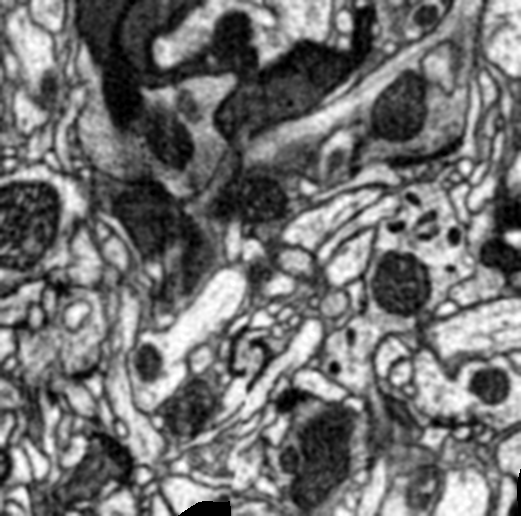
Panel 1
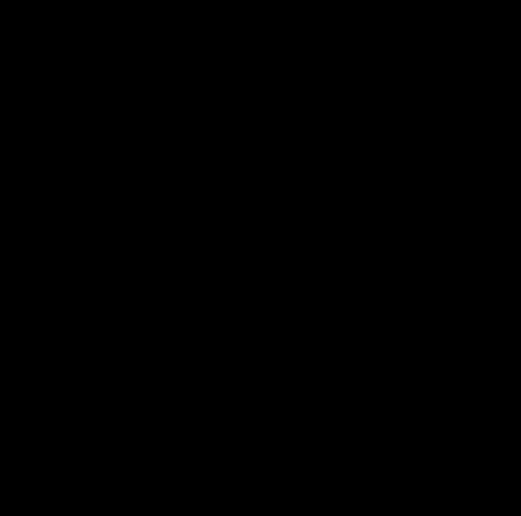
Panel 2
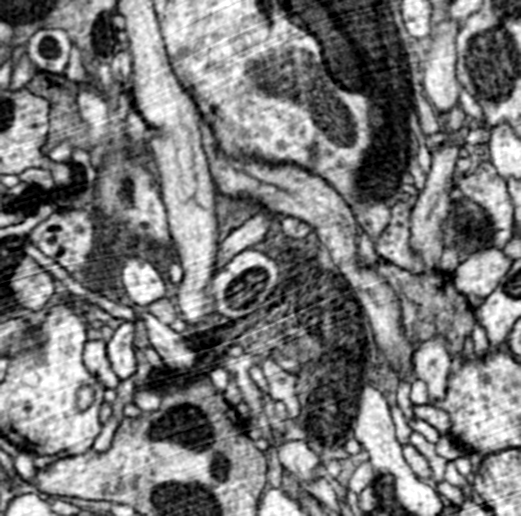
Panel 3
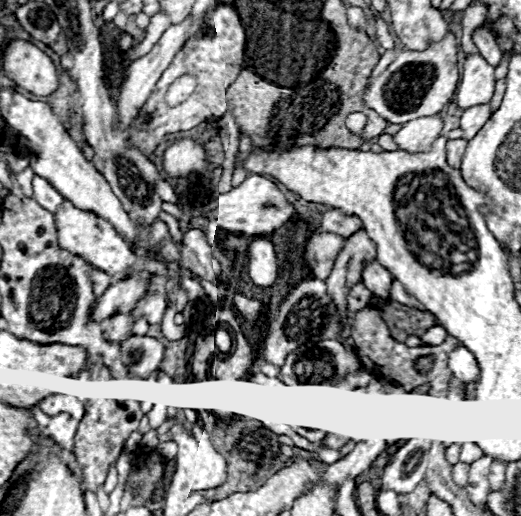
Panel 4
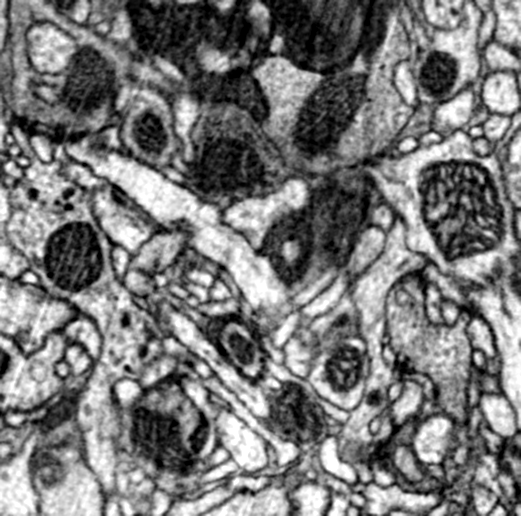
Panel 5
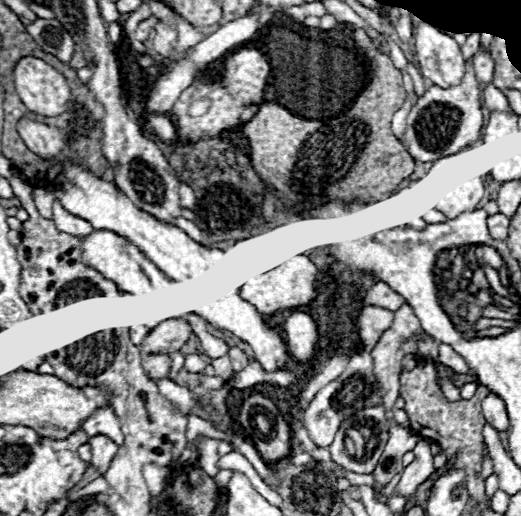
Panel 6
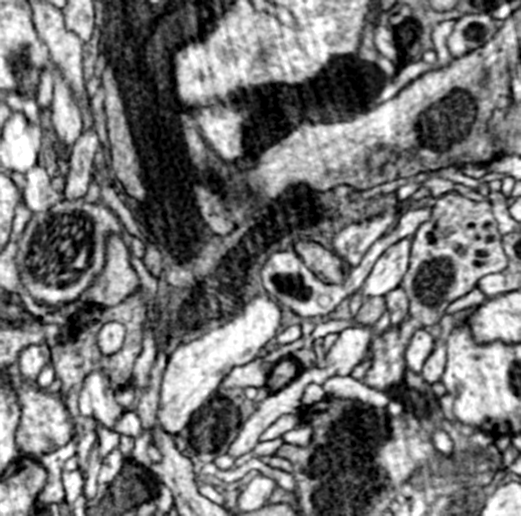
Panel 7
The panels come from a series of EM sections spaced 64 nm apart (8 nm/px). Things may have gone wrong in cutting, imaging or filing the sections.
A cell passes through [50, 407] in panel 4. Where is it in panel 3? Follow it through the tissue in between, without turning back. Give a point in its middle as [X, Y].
[121, 356]

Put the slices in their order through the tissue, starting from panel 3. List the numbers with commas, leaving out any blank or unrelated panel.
3, 7, 1, 5, 6, 4

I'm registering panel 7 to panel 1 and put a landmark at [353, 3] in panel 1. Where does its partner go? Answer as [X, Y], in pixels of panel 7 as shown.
[392, 16]

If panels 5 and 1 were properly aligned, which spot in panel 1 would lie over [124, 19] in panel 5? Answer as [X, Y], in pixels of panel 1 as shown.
[372, 47]

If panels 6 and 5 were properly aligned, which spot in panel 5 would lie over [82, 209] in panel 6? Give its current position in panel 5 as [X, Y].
[81, 158]

